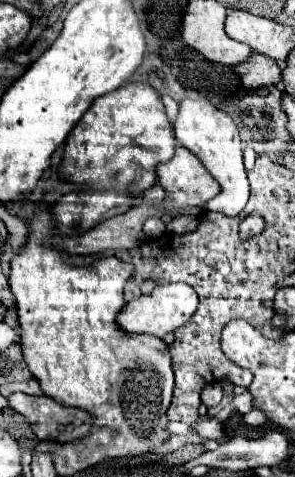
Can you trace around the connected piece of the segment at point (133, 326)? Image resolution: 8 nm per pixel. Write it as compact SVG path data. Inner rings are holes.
M176 282L170 286L156 286L152 294L140 296L140 298L128 302L126 308L120 312L120 318L116 318L116 320L120 322L120 328L128 330L130 334L150 334L150 336L162 338L164 334L174 332L176 328L186 324L188 318L196 312L196 308L198 308L196 290L190 284Z

